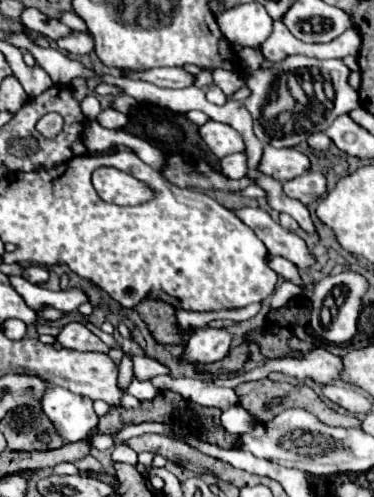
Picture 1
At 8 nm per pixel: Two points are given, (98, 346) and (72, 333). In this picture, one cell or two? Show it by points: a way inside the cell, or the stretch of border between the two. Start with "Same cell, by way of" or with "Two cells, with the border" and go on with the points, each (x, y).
Same cell, by way of (78, 345), (67, 338)

